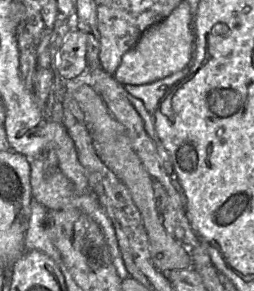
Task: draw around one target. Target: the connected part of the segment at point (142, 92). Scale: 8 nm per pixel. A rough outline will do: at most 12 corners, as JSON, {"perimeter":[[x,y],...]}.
{"perimeter":[[188,67],[148,84],[124,85],[153,113],[169,90],[188,74]]}

